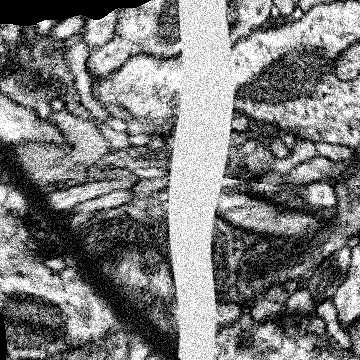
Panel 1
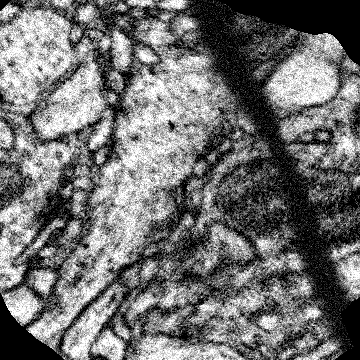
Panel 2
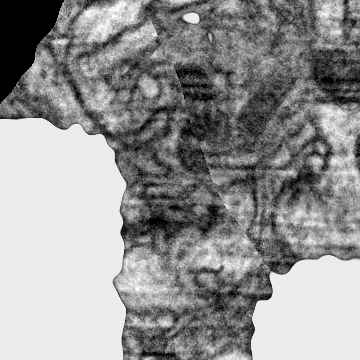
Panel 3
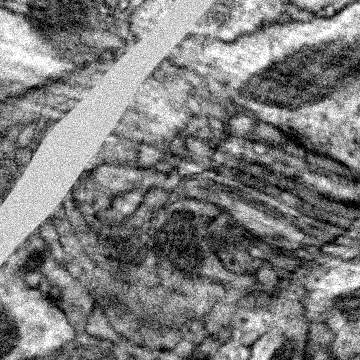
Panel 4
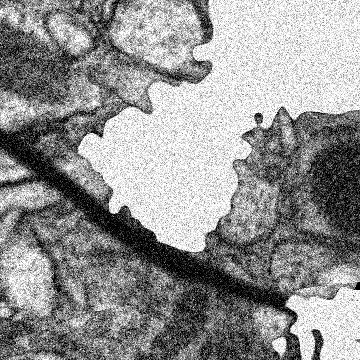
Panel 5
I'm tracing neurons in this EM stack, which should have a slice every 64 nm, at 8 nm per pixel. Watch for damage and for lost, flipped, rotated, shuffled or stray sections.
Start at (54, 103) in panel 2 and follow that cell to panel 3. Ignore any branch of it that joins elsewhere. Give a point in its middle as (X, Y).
(141, 281)

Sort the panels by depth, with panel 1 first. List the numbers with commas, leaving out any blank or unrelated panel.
1, 4, 3, 5, 2

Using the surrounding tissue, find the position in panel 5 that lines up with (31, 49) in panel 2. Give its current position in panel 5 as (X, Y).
(163, 29)

